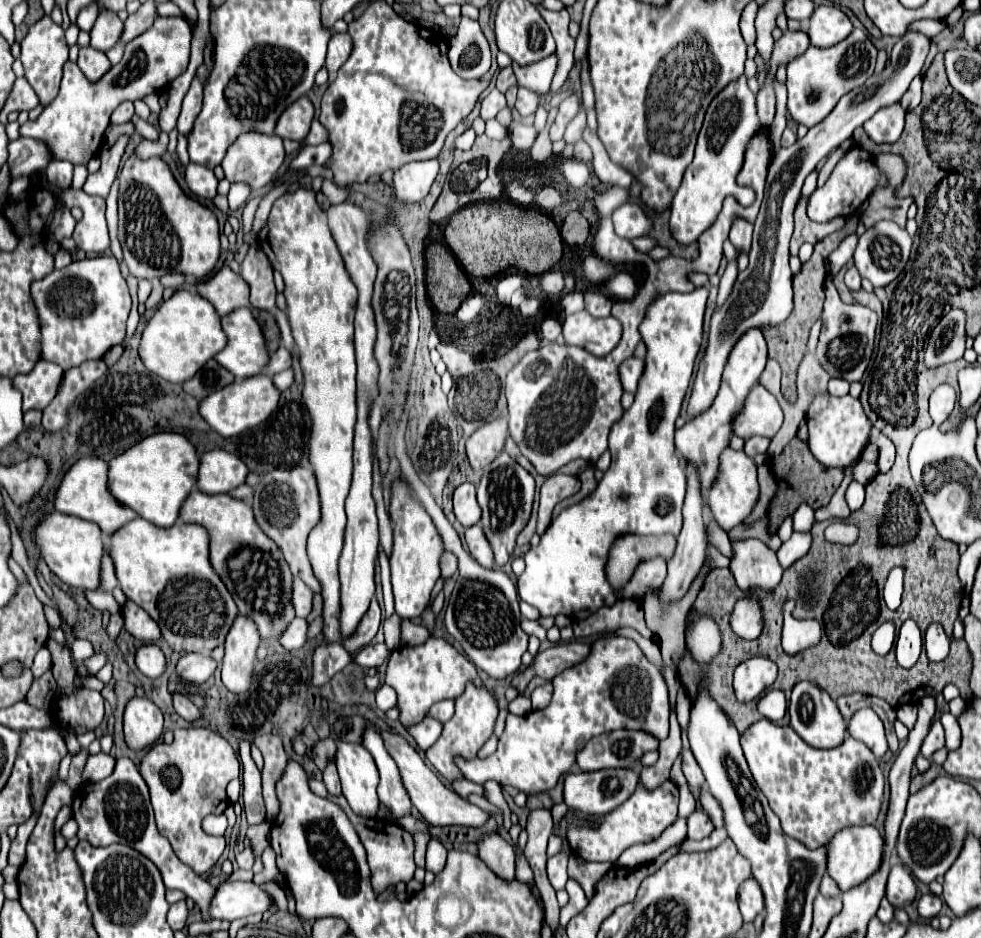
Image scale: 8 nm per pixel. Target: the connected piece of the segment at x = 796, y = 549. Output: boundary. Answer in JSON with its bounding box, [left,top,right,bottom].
[777,533,811,569]

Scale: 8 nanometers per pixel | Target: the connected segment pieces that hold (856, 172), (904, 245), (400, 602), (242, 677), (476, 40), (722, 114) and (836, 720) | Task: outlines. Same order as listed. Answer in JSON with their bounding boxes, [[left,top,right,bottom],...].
[[807,147,885,223],[855,221,913,287],[391,481,443,619],[223,613,259,693],[449,15,489,79],[669,77,761,245],[787,681,847,749]]

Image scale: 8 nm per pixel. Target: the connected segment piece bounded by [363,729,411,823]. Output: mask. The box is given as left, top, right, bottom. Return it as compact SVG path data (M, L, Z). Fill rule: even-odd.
M367 729L367 733L363 735L363 745L369 749L369 753L373 755L377 769L379 769L379 787L377 787L377 795L381 805L385 805L391 815L393 815L393 823L397 823L401 817L411 813L411 801L409 795L401 783L399 777L399 769L395 765L395 761L391 759L391 755L387 753L383 739L377 731Z

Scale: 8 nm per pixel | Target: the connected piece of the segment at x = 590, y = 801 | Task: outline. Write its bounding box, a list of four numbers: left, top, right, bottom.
[563,769,639,815]

